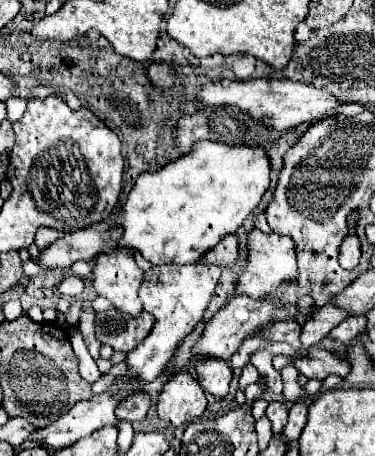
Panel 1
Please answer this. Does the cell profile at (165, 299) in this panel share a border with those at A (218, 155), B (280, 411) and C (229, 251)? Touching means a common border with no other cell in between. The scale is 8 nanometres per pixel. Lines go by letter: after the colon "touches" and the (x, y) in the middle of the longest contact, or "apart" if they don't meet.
A: touches (174, 263)
B: apart
C: touches (210, 264)

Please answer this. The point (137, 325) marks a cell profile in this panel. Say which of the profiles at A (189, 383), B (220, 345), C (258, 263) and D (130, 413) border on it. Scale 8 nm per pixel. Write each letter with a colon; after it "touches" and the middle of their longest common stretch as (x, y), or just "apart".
A: apart
B: apart
C: apart
D: apart

